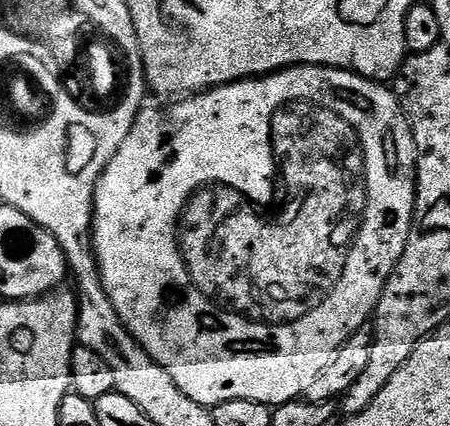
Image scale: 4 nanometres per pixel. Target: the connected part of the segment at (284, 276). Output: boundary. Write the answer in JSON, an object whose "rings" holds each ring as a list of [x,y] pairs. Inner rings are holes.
{"rings":[[[302,63],[302,64],[300,64],[300,66],[299,66],[299,67],[284,67],[284,68],[282,68],[282,69],[281,69],[281,70],[280,70],[280,71],[274,71],[274,72],[272,72],[272,74],[271,74],[271,75],[261,75],[261,76],[259,76],[259,77],[253,77],[253,78],[250,78],[250,79],[240,79],[240,80],[239,80],[239,81],[237,81],[237,82],[236,82],[236,83],[223,83],[223,85],[221,85],[221,87],[213,87],[213,88],[212,88],[212,90],[210,90],[210,91],[202,91],[202,92],[200,92],[200,94],[199,94],[199,95],[190,95],[190,96],[187,96],[187,97],[180,97],[180,98],[177,98],[177,99],[176,99],[176,100],[175,100],[175,101],[172,101],[172,102],[169,102],[169,103],[172,103],[172,104],[170,104],[170,105],[169,105],[169,107],[151,107],[151,105],[145,105],[145,106],[143,106],[143,107],[141,107],[141,108],[140,108],[140,115],[139,115],[139,117],[137,117],[137,119],[136,119],[136,120],[135,120],[135,121],[134,121],[134,125],[133,125],[133,126],[132,126],[132,128],[131,128],[131,129],[130,129],[130,133],[129,133],[129,134],[128,134],[128,136],[127,136],[127,137],[126,137],[126,141],[124,141],[124,142],[123,142],[123,143],[122,143],[122,145],[121,145],[121,146],[120,146],[120,148],[119,148],[119,149],[118,149],[118,153],[117,153],[117,154],[116,154],[116,155],[115,155],[115,157],[113,157],[113,158],[112,158],[112,160],[111,160],[111,161],[110,161],[110,165],[109,165],[109,166],[108,166],[108,167],[107,167],[107,168],[106,168],[106,169],[105,169],[105,170],[104,170],[104,171],[103,171],[103,172],[102,172],[102,174],[100,174],[100,180],[99,180],[99,181],[98,181],[98,185],[97,185],[97,186],[96,186],[96,196],[95,196],[95,197],[94,197],[94,201],[93,201],[93,202],[92,202],[92,249],[93,249],[93,251],[95,251],[95,253],[96,253],[96,266],[97,266],[97,267],[99,267],[99,268],[100,268],[100,280],[101,280],[101,281],[102,281],[102,285],[103,285],[103,286],[104,286],[104,288],[105,288],[105,289],[106,289],[106,293],[107,293],[107,294],[108,294],[108,296],[109,296],[109,297],[110,297],[110,301],[114,301],[114,309],[118,309],[118,317],[122,317],[122,321],[123,321],[123,322],[124,322],[124,324],[125,324],[125,325],[126,325],[126,329],[127,329],[127,330],[128,330],[128,331],[129,331],[129,332],[130,332],[130,334],[131,334],[131,335],[132,335],[132,336],[134,336],[134,337],[135,337],[135,338],[136,338],[136,340],[137,340],[137,341],[138,341],[138,345],[139,345],[139,346],[140,346],[140,347],[141,347],[141,348],[142,348],[142,349],[143,349],[143,350],[144,350],[144,351],[145,351],[145,352],[146,352],[146,354],[148,354],[148,356],[150,356],[150,358],[152,358],[152,360],[154,360],[154,362],[155,362],[155,363],[157,363],[157,364],[158,364],[158,365],[162,365],[162,369],[166,369],[166,373],[170,373],[170,377],[174,377],[174,385],[175,385],[175,386],[176,386],[176,387],[177,387],[177,388],[178,388],[178,389],[182,389],[182,393],[186,393],[186,397],[190,397],[190,401],[194,401],[194,402],[195,402],[195,403],[197,403],[197,404],[198,404],[198,405],[202,405],[202,406],[203,406],[203,407],[207,407],[207,408],[209,408],[209,409],[211,409],[211,408],[213,408],[213,407],[217,407],[217,406],[218,406],[218,405],[222,405],[222,404],[223,404],[223,403],[225,403],[225,402],[226,402],[226,401],[238,401],[238,400],[239,400],[239,399],[245,399],[245,400],[246,400],[246,401],[258,401],[258,402],[259,402],[259,403],[266,403],[266,404],[268,404],[268,406],[269,406],[269,407],[271,407],[271,408],[273,408],[273,409],[275,409],[275,408],[278,408],[278,407],[280,407],[280,406],[282,406],[282,404],[284,404],[284,403],[289,403],[289,401],[291,401],[291,400],[292,400],[292,399],[298,399],[298,398],[301,398],[301,397],[304,397],[304,396],[307,396],[307,394],[308,394],[308,390],[309,390],[309,389],[310,389],[310,385],[314,385],[314,381],[318,381],[318,377],[319,377],[319,376],[320,376],[320,374],[321,374],[321,373],[322,373],[322,369],[326,369],[326,365],[330,365],[330,361],[334,361],[334,357],[335,357],[335,356],[336,356],[336,354],[337,354],[337,353],[338,353],[338,349],[339,349],[339,348],[340,348],[340,346],[341,346],[341,345],[342,345],[342,344],[343,344],[343,343],[344,343],[344,342],[346,342],[346,341],[347,341],[347,339],[349,339],[349,337],[351,337],[351,335],[353,335],[353,333],[355,333],[355,331],[356,331],[356,330],[357,330],[357,329],[358,329],[358,328],[359,328],[359,327],[361,327],[361,325],[362,325],[362,324],[364,324],[364,323],[367,323],[367,322],[369,322],[369,320],[371,320],[371,319],[372,319],[372,318],[373,318],[373,315],[374,315],[374,312],[375,312],[375,310],[376,310],[376,306],[377,306],[377,305],[378,305],[378,301],[379,301],[379,300],[380,300],[380,298],[381,298],[381,297],[382,297],[382,289],[383,289],[383,288],[384,288],[384,286],[385,286],[385,285],[386,285],[386,281],[387,281],[387,280],[388,280],[388,278],[389,278],[389,277],[390,277],[390,273],[391,273],[391,272],[392,272],[392,270],[393,270],[393,269],[394,269],[394,268],[396,268],[396,266],[397,266],[397,265],[398,265],[398,261],[399,261],[399,260],[400,260],[400,258],[401,258],[401,257],[402,257],[402,253],[403,253],[403,252],[404,252],[404,250],[405,250],[405,249],[406,249],[406,245],[407,245],[407,244],[408,244],[408,238],[409,238],[409,237],[410,237],[410,233],[411,233],[411,232],[412,232],[412,214],[413,214],[413,213],[415,213],[415,212],[416,212],[416,142],[415,142],[415,141],[414,141],[414,137],[413,137],[413,136],[412,136],[412,124],[411,124],[411,123],[409,123],[409,122],[408,122],[408,117],[407,117],[407,115],[405,115],[405,114],[404,114],[404,112],[403,112],[403,111],[401,111],[401,110],[400,110],[400,103],[399,103],[399,102],[398,102],[398,100],[397,100],[397,99],[396,99],[396,97],[395,97],[395,94],[393,94],[393,92],[392,92],[392,91],[391,91],[391,90],[389,90],[389,88],[388,88],[388,91],[387,91],[387,89],[386,89],[386,88],[384,88],[384,87],[387,87],[387,86],[384,86],[384,85],[381,85],[381,84],[380,84],[380,83],[379,83],[379,82],[376,82],[376,81],[373,81],[373,80],[370,80],[370,79],[363,79],[363,78],[362,78],[362,76],[361,76],[361,75],[355,75],[355,74],[354,74],[354,72],[352,72],[352,71],[344,71],[344,70],[342,70],[342,68],[340,68],[340,67],[319,67],[319,66],[318,66],[318,65],[310,65],[310,64],[309,64],[309,63]],[[344,119],[352,119],[352,123],[353,123],[353,125],[354,125],[354,126],[356,126],[356,127],[360,127],[360,139],[361,139],[361,141],[362,141],[362,142],[364,142],[364,143],[368,143],[368,154],[366,154],[366,155],[365,155],[365,157],[364,157],[364,151],[363,151],[363,149],[362,149],[362,148],[360,148],[360,139],[359,139],[359,137],[358,137],[358,136],[356,136],[356,135],[355,135],[355,133],[354,133],[354,132],[353,132],[353,131],[352,131],[352,129],[351,129],[351,127],[350,127],[350,126],[349,126],[349,125],[348,125],[348,123],[347,123],[347,121],[346,121],[346,120],[344,120]],[[271,123],[272,123],[272,147],[273,147],[273,149],[274,149],[274,150],[276,150],[276,159],[277,159],[277,161],[278,161],[278,162],[280,162],[280,175],[281,175],[281,177],[282,177],[282,178],[284,178],[284,204],[282,204],[282,205],[281,205],[281,207],[280,207],[280,208],[278,208],[278,209],[277,209],[277,211],[276,211],[276,212],[274,212],[274,213],[273,213],[273,215],[263,215],[263,213],[262,213],[262,212],[260,212],[260,211],[259,211],[259,209],[258,209],[258,208],[256,208],[256,207],[255,207],[255,205],[254,205],[254,204],[252,204],[252,203],[251,203],[251,201],[252,201],[252,202],[254,202],[254,203],[268,203],[268,202],[270,202],[270,201],[271,201],[271,199],[272,199],[272,194],[274,194],[274,193],[275,193],[275,191],[276,191],[276,183],[275,183],[275,181],[274,181],[274,180],[272,180],[272,178],[274,178],[274,177],[275,177],[275,175],[276,175],[276,159],[275,159],[275,157],[274,157],[274,156],[272,156],[272,151],[271,151],[271,149],[270,149],[270,148],[268,148],[268,126],[270,126],[270,125],[271,125]],[[200,183],[232,183],[232,187],[233,187],[233,189],[234,189],[234,190],[236,190],[236,191],[241,191],[241,193],[242,193],[242,194],[244,194],[244,195],[245,195],[245,196],[244,196],[244,195],[236,195],[236,196],[234,196],[234,197],[232,197],[232,196],[230,196],[230,195],[227,195],[227,193],[226,193],[226,192],[224,192],[224,191],[220,191],[220,192],[218,192],[218,193],[217,193],[217,195],[215,195],[215,193],[214,193],[214,192],[212,192],[212,191],[200,191],[200,192],[198,192],[198,193],[197,193],[197,195],[196,195],[196,196],[194,196],[194,197],[193,197],[193,199],[192,199],[192,200],[190,200],[190,201],[189,201],[189,203],[188,203],[188,208],[186,208],[186,209],[185,209],[185,211],[184,211],[184,217],[183,217],[183,219],[182,219],[182,221],[181,221],[181,223],[180,223],[180,210],[182,210],[182,209],[183,209],[183,207],[184,207],[184,205],[185,205],[185,203],[186,203],[186,199],[188,199],[188,198],[190,198],[190,197],[191,197],[191,195],[192,195],[192,191],[196,191],[196,190],[198,190],[198,189],[199,189],[199,187],[200,187]],[[367,199],[368,199],[368,223],[364,223],[364,224],[362,224],[362,225],[361,225],[361,227],[360,227],[360,221],[361,221],[361,219],[362,219],[362,213],[361,213],[361,212],[362,212],[362,211],[363,211],[363,209],[364,209],[364,202],[366,202],[366,201],[367,201]],[[359,227],[360,227],[360,239],[356,239],[356,240],[354,240],[354,241],[353,241],[353,243],[352,243],[352,238],[354,238],[354,237],[355,237],[355,235],[356,235],[356,230],[358,230],[358,229],[359,229]],[[351,243],[352,243],[352,263],[348,263],[348,264],[346,264],[346,265],[345,265],[345,267],[344,267],[344,250],[346,250],[346,249],[347,249],[347,247],[348,247],[348,246],[350,246],[350,245],[351,245]],[[335,287],[336,287],[336,295],[332,295],[332,296],[330,296],[330,297],[329,297],[329,299],[328,299],[328,294],[330,294],[330,293],[331,293],[331,291],[332,291],[332,290],[334,290],[334,289],[335,289]],[[207,298],[208,298],[208,299],[213,299],[213,301],[214,301],[214,302],[216,302],[216,303],[217,303],[217,305],[218,305],[218,306],[220,306],[220,307],[229,307],[229,309],[230,309],[230,310],[232,310],[232,311],[238,311],[238,312],[239,312],[239,313],[240,313],[240,314],[242,314],[242,315],[246,315],[246,316],[248,316],[248,317],[250,317],[250,318],[252,318],[252,319],[256,319],[256,320],[258,320],[258,321],[266,321],[266,322],[268,322],[268,323],[296,323],[296,322],[297,322],[297,323],[296,323],[296,325],[284,325],[284,326],[282,326],[282,327],[266,327],[266,326],[264,326],[264,325],[254,325],[254,324],[252,324],[252,323],[247,323],[247,321],[246,321],[246,320],[244,320],[244,319],[243,319],[243,317],[242,317],[242,316],[240,316],[240,315],[235,315],[235,313],[234,313],[234,312],[232,312],[232,311],[223,311],[223,309],[222,309],[222,308],[220,308],[220,307],[215,307],[215,305],[214,305],[214,304],[212,304],[212,303],[211,303],[211,301],[210,301],[210,300],[208,300],[208,299],[207,299]]]}

